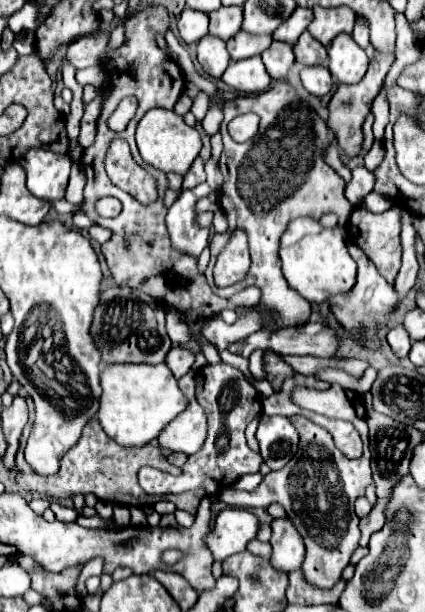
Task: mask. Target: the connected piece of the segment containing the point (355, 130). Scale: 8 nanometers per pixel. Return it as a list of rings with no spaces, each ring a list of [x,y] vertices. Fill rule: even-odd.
[[[376,51],[364,79],[356,85],[338,85],[332,101],[328,103],[328,111],[330,111],[328,125],[336,133],[338,147],[342,151],[346,151],[348,155],[360,155],[362,153],[362,149],[360,149],[360,145],[362,145],[362,123],[364,123],[364,117],[370,113],[370,105],[372,105],[374,97],[380,93],[380,89],[384,85],[384,77],[386,77],[392,61],[394,61],[394,55],[388,57],[388,55],[382,55]]]

